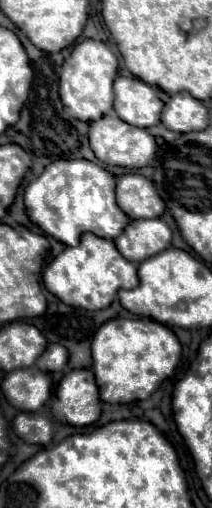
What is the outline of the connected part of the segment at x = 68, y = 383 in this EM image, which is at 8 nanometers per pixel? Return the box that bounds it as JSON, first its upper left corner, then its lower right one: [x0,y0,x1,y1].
[52,370,101,426]

